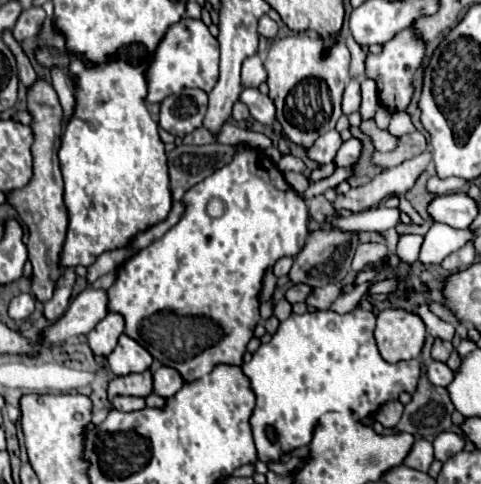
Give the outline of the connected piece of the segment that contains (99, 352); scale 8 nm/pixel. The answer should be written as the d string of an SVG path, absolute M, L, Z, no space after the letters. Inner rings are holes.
M112 312L104 320L100 320L94 330L88 332L88 346L96 356L108 356L118 344L122 332L124 332L124 318L122 314Z

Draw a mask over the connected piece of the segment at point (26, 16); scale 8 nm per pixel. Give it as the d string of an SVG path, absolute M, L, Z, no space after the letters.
M30 8L20 14L18 22L12 28L12 34L18 42L22 42L26 38L34 38L38 34L38 28L42 26L42 22L44 22L42 8Z

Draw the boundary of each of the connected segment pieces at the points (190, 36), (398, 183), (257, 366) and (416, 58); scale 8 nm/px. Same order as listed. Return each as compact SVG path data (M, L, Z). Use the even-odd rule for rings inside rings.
M184 16L180 22L168 28L146 68L148 104L158 104L170 94L180 94L184 88L200 88L204 92L210 92L214 88L214 82L218 82L218 62L218 40L210 34L208 26L198 18Z
M426 150L420 156L382 172L372 182L368 182L360 188L350 188L346 194L340 194L334 200L334 204L332 204L334 210L348 208L352 212L362 212L370 206L380 204L388 196L402 196L404 192L408 192L414 186L416 178L428 168L430 158L432 158L432 154L430 154L430 150Z
M352 310L348 314L306 312L292 314L282 320L268 344L262 344L252 360L242 366L252 382L256 394L256 408L250 416L258 458L262 462L278 460L282 452L306 446L312 440L316 420L312 412L300 414L296 404L304 398L318 402L322 398L336 398L344 408L352 410L354 418L362 420L374 414L386 402L398 400L400 392L414 392L420 376L418 360L402 360L388 364L374 342L376 316L366 310ZM266 428L274 428L276 440L270 440Z
M408 28L400 32L396 38L384 44L380 54L368 54L366 60L366 74L376 80L380 102L390 110L404 110L408 106L410 94L412 94L412 76L424 56L424 44L414 38L414 28Z

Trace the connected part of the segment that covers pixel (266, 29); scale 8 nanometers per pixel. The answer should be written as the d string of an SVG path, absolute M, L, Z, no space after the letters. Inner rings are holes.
M262 16L258 22L258 32L260 32L260 36L274 40L278 36L278 24L270 16Z

